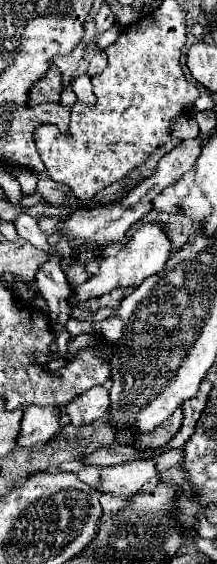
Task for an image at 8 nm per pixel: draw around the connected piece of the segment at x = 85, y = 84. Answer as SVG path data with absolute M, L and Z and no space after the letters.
M79 75L73 79L73 91L77 93L77 99L81 103L95 103L95 95L91 91L91 79L89 75Z

